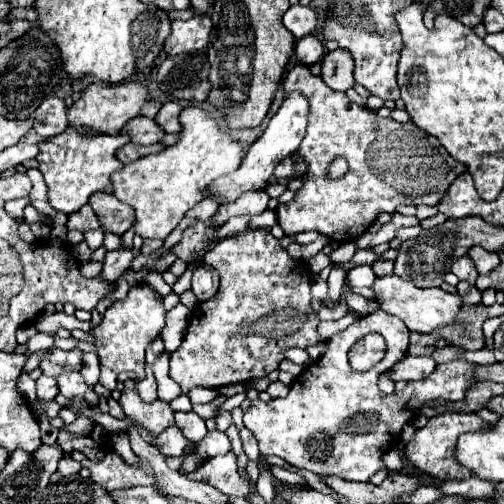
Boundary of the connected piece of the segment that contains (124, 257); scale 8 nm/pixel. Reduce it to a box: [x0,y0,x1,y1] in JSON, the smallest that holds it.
[102,250,134,284]

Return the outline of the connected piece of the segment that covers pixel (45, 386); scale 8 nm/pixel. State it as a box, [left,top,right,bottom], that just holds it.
[36,376,58,400]

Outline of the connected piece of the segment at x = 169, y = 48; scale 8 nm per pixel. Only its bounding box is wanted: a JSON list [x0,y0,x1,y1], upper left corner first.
[164,16,212,56]

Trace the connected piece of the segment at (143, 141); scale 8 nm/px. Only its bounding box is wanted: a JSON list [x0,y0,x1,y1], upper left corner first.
[120,116,164,146]

